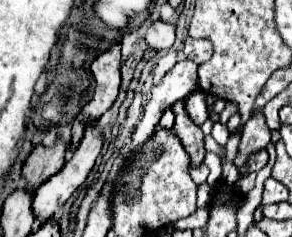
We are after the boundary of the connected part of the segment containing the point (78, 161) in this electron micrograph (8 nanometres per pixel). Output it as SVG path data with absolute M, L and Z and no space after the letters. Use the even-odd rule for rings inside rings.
M97 123L87 125L87 127L85 127L85 135L83 135L83 139L79 141L79 147L73 151L71 159L63 165L63 169L61 169L59 173L55 173L51 179L47 179L43 185L37 187L35 199L33 199L33 211L35 211L35 217L37 217L39 221L49 221L49 219L53 219L55 211L57 211L61 205L65 205L65 201L83 185L83 181L87 179L89 171L91 171L93 165L95 165L97 155L101 153L101 147L103 147L103 135L101 135L101 131L97 129Z

